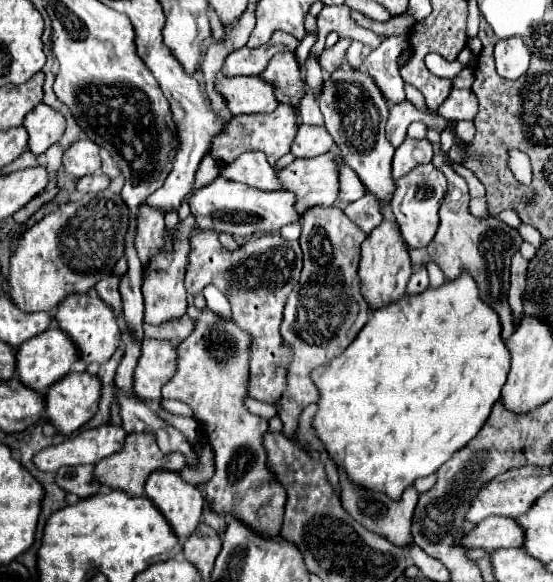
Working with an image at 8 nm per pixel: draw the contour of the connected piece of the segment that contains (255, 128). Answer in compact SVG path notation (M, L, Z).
M279 104L275 112L271 114L259 114L259 116L233 116L227 130L223 130L219 136L215 136L211 144L211 156L215 160L221 160L223 164L235 160L235 156L249 152L249 150L261 150L267 154L267 160L271 166L285 156L291 148L291 142L297 132L297 114L289 104Z

